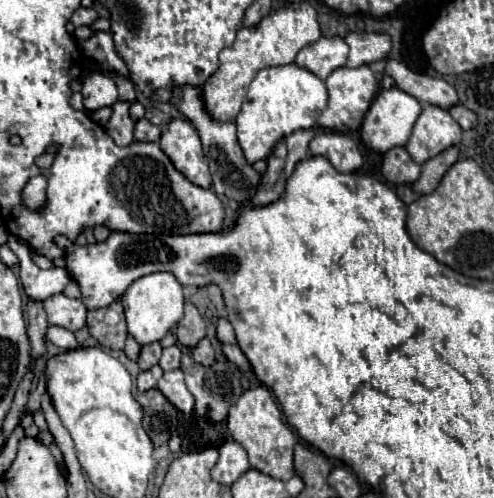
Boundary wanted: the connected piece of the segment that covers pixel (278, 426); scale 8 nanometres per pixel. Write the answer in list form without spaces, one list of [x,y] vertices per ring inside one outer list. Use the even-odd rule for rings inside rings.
[[[250,388],[236,400],[236,404],[232,404],[228,416],[228,432],[248,452],[252,468],[258,468],[260,472],[284,482],[294,476],[292,448],[296,444],[296,436],[292,428],[286,422],[282,422],[282,414],[269,388]]]

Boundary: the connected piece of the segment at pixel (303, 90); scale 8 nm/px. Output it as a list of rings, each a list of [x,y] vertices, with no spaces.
[[[296,64],[260,70],[246,92],[240,114],[236,116],[238,144],[248,164],[266,160],[272,154],[278,140],[290,136],[296,130],[306,130],[314,126],[320,112],[326,108],[326,102],[326,84],[318,76]]]

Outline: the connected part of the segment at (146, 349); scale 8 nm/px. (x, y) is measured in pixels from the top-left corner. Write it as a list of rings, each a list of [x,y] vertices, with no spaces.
[[[158,342],[148,344],[148,346],[142,346],[140,358],[138,358],[138,366],[140,366],[140,370],[150,370],[154,364],[158,364],[160,356],[162,356],[162,346],[160,346]]]

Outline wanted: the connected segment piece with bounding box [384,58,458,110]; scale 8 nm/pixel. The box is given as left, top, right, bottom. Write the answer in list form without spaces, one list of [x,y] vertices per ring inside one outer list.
[[[392,58],[386,60],[386,70],[384,72],[396,80],[396,86],[400,90],[414,96],[420,104],[428,102],[428,104],[440,106],[444,110],[458,104],[456,90],[442,77],[436,76],[433,78],[432,76],[426,76],[426,74],[412,72],[406,64],[402,64],[398,60],[392,60]]]

